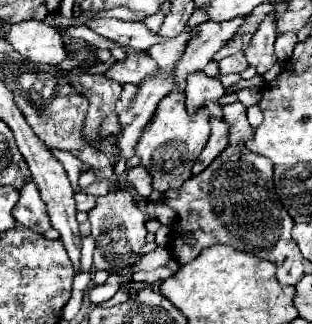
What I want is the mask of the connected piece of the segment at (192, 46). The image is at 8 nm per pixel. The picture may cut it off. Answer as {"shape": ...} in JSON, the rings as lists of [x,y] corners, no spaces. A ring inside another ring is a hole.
{"shape":[[[237,16],[233,20],[227,20],[223,24],[217,24],[217,22],[205,22],[197,28],[197,36],[189,42],[185,54],[181,56],[181,60],[177,62],[177,68],[175,68],[175,88],[181,88],[185,90],[185,80],[191,72],[197,72],[197,70],[203,70],[213,54],[217,50],[221,50],[235,34],[237,34],[237,28],[243,24],[245,16]]]}

